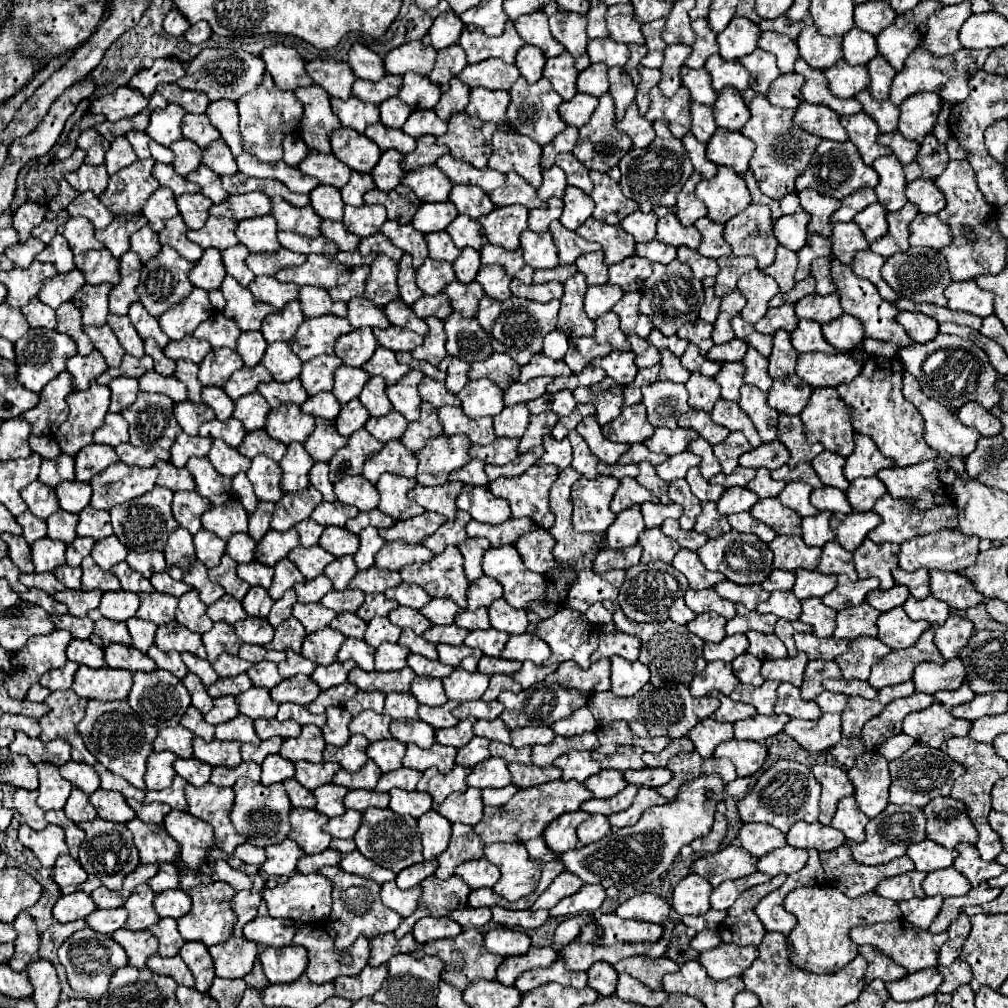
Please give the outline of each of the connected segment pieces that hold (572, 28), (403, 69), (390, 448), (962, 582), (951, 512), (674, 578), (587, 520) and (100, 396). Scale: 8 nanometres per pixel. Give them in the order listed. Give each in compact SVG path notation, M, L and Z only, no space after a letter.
M557 11L555 15L549 17L551 25L551 35L573 55L575 59L575 69L583 71L589 67L589 55L587 55L587 17L577 15L577 13L561 13Z
M427 39L409 41L387 53L385 69L391 75L405 75L407 71L429 75L433 71L435 57L437 57L437 51Z
M399 439L397 441L389 441L383 445L381 453L377 453L377 457L369 457L363 475L377 485L379 477L383 473L397 473L397 475L405 475L405 477L415 477L417 473L417 457L415 453L411 453Z
M931 571L931 595L945 601L953 611L969 609L985 601L967 577L953 571Z
M883 495L875 507L873 507L875 513L881 515L881 525L877 525L867 537L873 539L875 543L903 543L903 541L909 541L913 537L921 537L921 535L927 535L927 533L935 533L939 529L955 529L957 527L957 507L955 505L939 505L939 507L933 507L933 511L915 511L909 503L905 501L897 501L889 495Z
M653 561L649 565L635 565L627 571L627 577L621 585L621 591L619 591L619 605L623 609L623 613L633 619L633 621L645 621L645 623L651 623L651 621L665 621L665 619L671 619L675 623L689 623L695 613L685 605L683 601L683 595L687 591L687 579L685 575L677 573L671 565L661 565L661 561Z
M599 475L595 479L581 477L573 489L573 527L577 531L605 531L613 521L615 513L609 509L609 503L619 487L619 481L607 475Z
M93 381L87 391L73 391L67 397L69 417L55 433L55 441L67 455L77 455L85 445L93 443L95 429L101 427L109 409L109 389Z

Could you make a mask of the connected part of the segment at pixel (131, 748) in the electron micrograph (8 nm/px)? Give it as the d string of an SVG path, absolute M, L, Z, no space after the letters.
M89 701L87 715L79 725L79 733L83 735L87 749L97 757L101 765L129 781L133 787L145 789L145 761L153 751L153 739L157 737L157 729L141 723L127 701Z

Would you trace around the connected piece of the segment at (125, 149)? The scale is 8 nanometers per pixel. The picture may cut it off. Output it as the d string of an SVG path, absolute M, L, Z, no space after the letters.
M117 137L105 155L105 167L109 175L115 175L119 169L129 167L135 161L137 161L137 155L133 153L133 147L125 137Z

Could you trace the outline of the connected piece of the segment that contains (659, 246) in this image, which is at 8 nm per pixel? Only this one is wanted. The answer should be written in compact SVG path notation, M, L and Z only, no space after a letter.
M649 241L649 243L639 243L637 247L637 255L649 259L649 261L659 261L659 263L671 263L675 259L675 247L673 245L665 245L659 241Z

